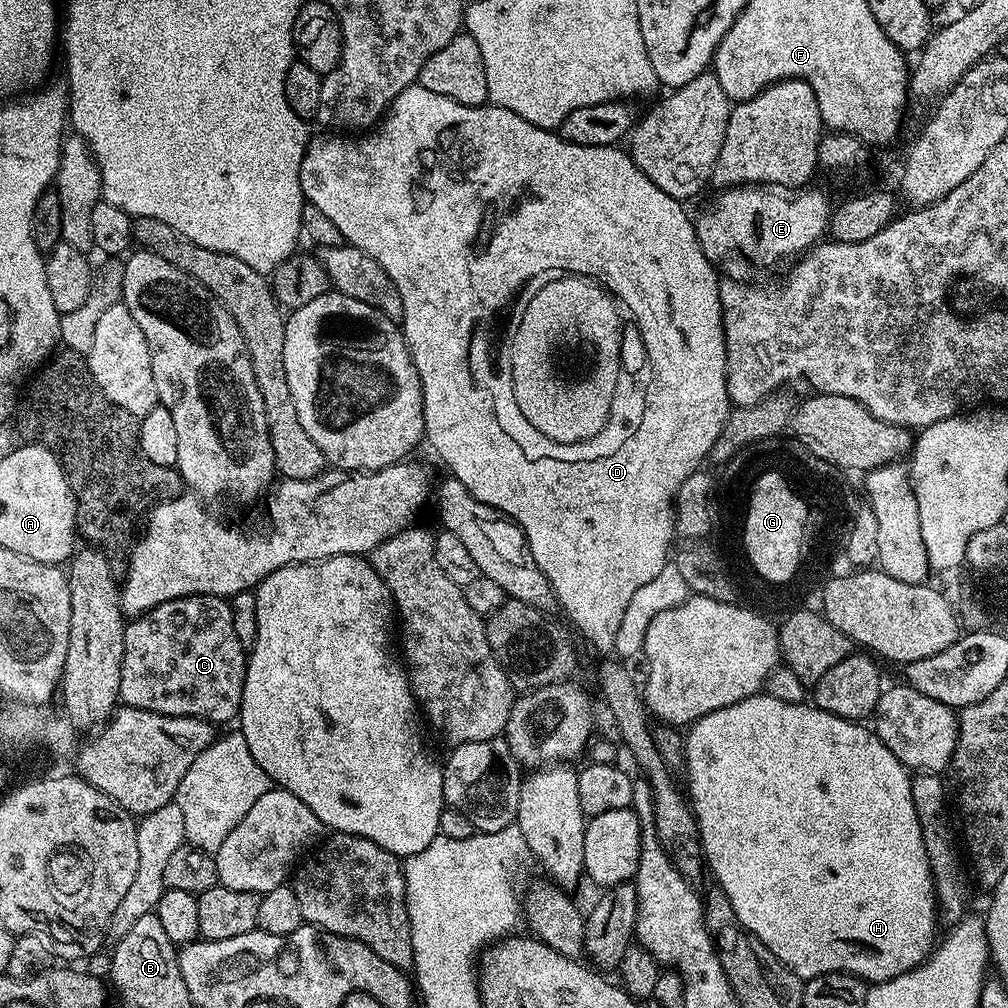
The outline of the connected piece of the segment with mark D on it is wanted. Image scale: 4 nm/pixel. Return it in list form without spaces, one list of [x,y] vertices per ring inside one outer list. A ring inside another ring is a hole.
[[[418,82],[411,84],[406,90],[402,90],[402,94],[398,94],[398,98],[394,98],[394,102],[389,106],[383,119],[379,121],[378,126],[373,127],[367,134],[357,135],[360,136],[357,140],[351,140],[348,137],[351,135],[348,134],[328,135],[332,136],[320,136],[317,140],[315,137],[308,141],[308,149],[302,158],[302,166],[300,167],[300,181],[302,182],[304,198],[307,203],[318,206],[318,210],[322,210],[322,214],[326,214],[326,218],[330,218],[330,222],[334,222],[334,226],[338,226],[338,230],[344,235],[345,241],[351,247],[362,250],[367,256],[374,258],[374,262],[378,262],[378,266],[382,266],[382,270],[386,270],[390,282],[394,282],[394,286],[402,298],[404,340],[408,343],[412,361],[418,370],[418,378],[422,382],[426,444],[429,444],[440,455],[441,462],[452,471],[449,472],[451,479],[462,482],[462,486],[466,486],[466,490],[470,490],[470,494],[474,494],[474,498],[478,498],[478,502],[486,502],[486,506],[494,506],[499,515],[513,520],[523,530],[526,542],[530,546],[530,554],[534,554],[534,562],[538,562],[542,574],[546,574],[552,587],[552,593],[556,596],[558,608],[561,608],[576,623],[577,630],[598,651],[608,652],[611,650],[612,652],[617,647],[618,626],[622,626],[622,614],[626,614],[626,606],[630,602],[630,598],[634,598],[634,590],[638,590],[638,586],[646,586],[646,582],[650,582],[650,578],[658,578],[658,574],[662,574],[662,570],[670,562],[670,553],[673,551],[672,540],[674,541],[676,536],[676,495],[678,490],[682,486],[682,482],[686,482],[686,478],[690,478],[690,474],[697,472],[703,465],[700,463],[711,457],[714,442],[718,442],[718,438],[734,408],[726,390],[726,378],[728,377],[726,362],[728,359],[726,358],[726,334],[724,333],[722,302],[720,301],[721,277],[716,276],[717,269],[708,261],[698,242],[693,217],[690,212],[688,216],[687,210],[684,209],[685,205],[681,201],[666,194],[666,190],[658,190],[658,186],[654,186],[654,182],[650,182],[650,178],[646,178],[646,174],[642,174],[640,167],[632,161],[631,155],[625,149],[623,152],[623,147],[611,144],[606,146],[571,144],[563,140],[555,131],[539,128],[522,118],[518,118],[518,114],[514,114],[514,110],[500,108],[491,102],[478,106],[462,106],[462,102],[454,102],[454,98],[434,94],[434,90],[426,90]]]

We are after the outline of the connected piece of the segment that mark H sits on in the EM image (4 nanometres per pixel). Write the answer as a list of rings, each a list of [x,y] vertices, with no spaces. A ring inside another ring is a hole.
[[[761,694],[759,696],[751,696],[742,702],[731,704],[725,708],[719,708],[716,712],[711,712],[710,715],[703,716],[703,718],[691,725],[690,732],[692,732],[692,740],[690,736],[686,744],[686,773],[688,772],[688,786],[690,788],[688,792],[692,811],[696,813],[696,824],[700,827],[700,843],[704,846],[707,871],[709,873],[713,872],[716,875],[715,883],[724,891],[726,898],[730,898],[730,906],[734,906],[734,914],[738,918],[738,922],[744,927],[744,931],[759,941],[759,943],[764,944],[770,950],[770,954],[774,954],[777,962],[783,965],[783,967],[790,969],[794,974],[798,974],[801,980],[805,982],[819,976],[825,976],[831,972],[849,972],[852,976],[858,976],[865,982],[881,984],[890,978],[898,978],[904,972],[914,970],[920,964],[923,964],[932,955],[934,945],[938,940],[938,936],[936,938],[936,924],[938,925],[936,881],[932,879],[932,867],[928,865],[928,855],[926,854],[924,839],[922,838],[922,826],[918,822],[918,814],[914,810],[912,776],[909,769],[904,767],[903,762],[898,758],[894,758],[894,754],[890,754],[890,750],[878,739],[873,729],[871,727],[864,727],[868,726],[854,720],[838,718],[834,714],[830,714],[826,710],[815,707],[808,702],[803,704],[778,702],[778,698]]]

